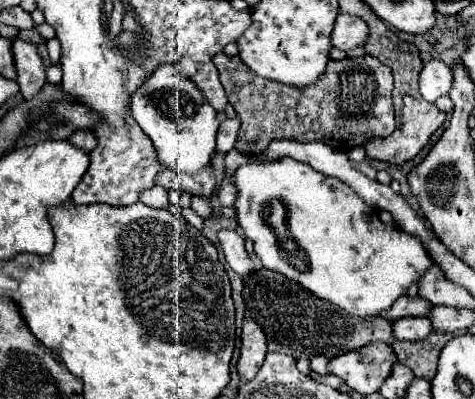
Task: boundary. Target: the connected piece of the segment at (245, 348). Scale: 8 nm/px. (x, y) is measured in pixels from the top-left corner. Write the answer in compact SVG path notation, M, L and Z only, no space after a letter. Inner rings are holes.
M245 319L241 341L243 345L241 345L241 357L237 363L237 371L241 379L249 381L259 373L259 367L263 365L263 359L267 355L267 337L253 319Z

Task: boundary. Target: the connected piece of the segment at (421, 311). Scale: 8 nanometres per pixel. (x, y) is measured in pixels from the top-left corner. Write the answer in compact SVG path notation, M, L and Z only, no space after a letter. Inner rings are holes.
M403 295L395 301L395 305L389 309L389 313L381 313L381 317L393 321L397 317L423 317L433 309L433 303L423 297L409 297Z

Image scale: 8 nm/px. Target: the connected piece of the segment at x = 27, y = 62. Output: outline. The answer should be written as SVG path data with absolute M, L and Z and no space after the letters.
M15 39L13 41L13 57L17 65L17 83L21 87L21 95L29 101L33 99L45 81L45 63L41 55L37 53L37 47L33 43Z

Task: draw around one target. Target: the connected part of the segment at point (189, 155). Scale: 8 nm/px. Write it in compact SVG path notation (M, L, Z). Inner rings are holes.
M161 65L157 71L137 89L131 97L131 115L141 125L141 129L151 137L157 161L173 171L195 175L211 163L215 153L215 133L219 121L215 109L201 97L201 91L179 77L177 65Z

